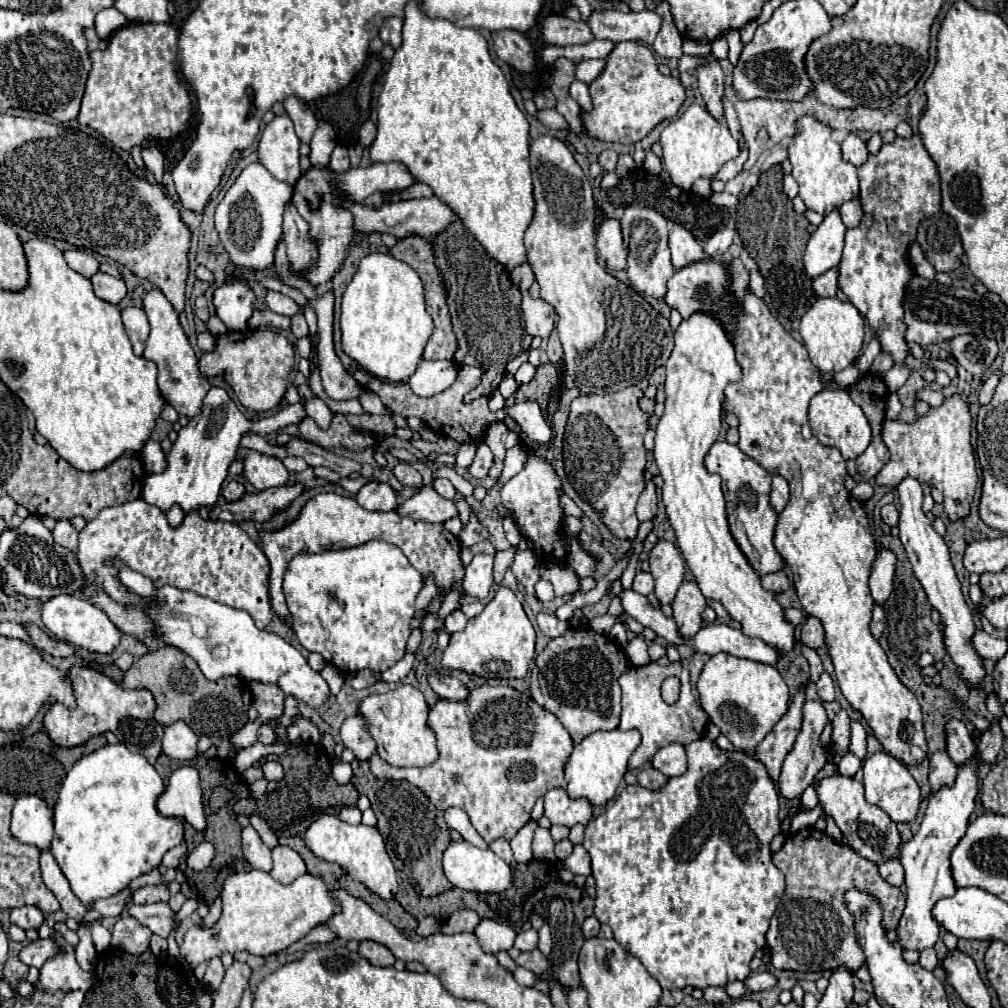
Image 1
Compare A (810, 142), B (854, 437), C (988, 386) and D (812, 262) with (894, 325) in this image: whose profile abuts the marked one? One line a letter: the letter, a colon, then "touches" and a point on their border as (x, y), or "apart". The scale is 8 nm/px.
A: touches (858, 183)
B: apart
C: apart
D: touches (843, 247)

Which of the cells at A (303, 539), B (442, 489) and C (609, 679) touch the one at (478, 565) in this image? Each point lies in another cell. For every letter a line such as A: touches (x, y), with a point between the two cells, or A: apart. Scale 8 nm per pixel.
A: touches (462, 581)
B: apart
C: apart

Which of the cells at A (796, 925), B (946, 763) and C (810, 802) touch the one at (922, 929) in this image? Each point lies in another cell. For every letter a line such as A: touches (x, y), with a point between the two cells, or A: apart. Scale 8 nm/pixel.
A: touches (902, 911)
B: touches (951, 783)
C: apart

